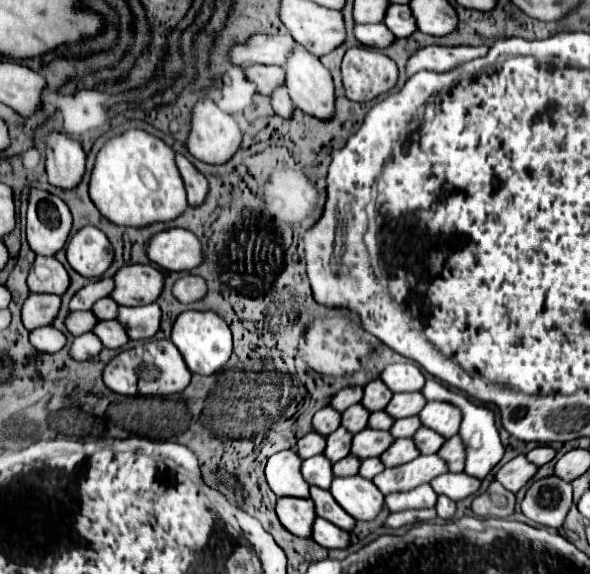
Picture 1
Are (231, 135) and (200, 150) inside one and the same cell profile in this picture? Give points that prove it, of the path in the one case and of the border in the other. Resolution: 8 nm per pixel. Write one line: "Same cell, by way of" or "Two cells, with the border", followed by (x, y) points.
Same cell, by way of (215, 143)

